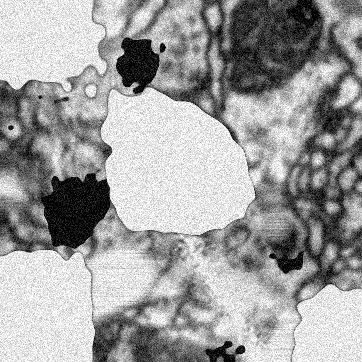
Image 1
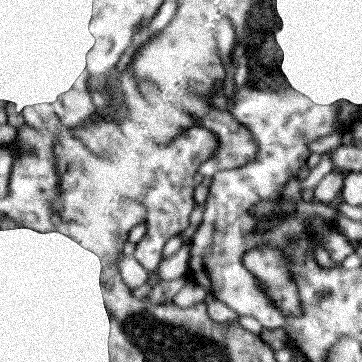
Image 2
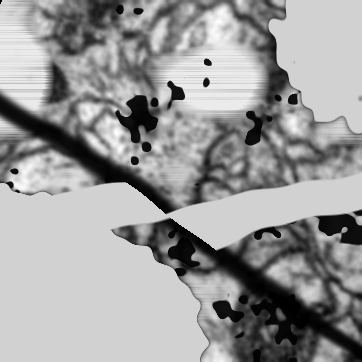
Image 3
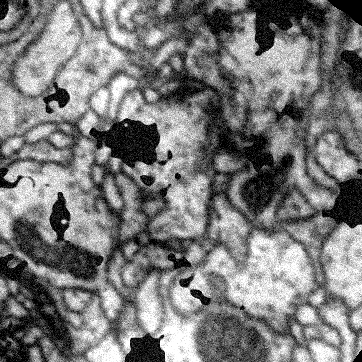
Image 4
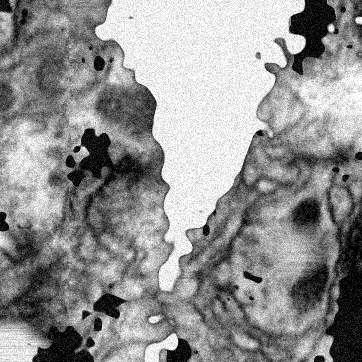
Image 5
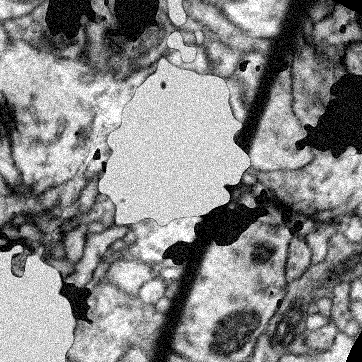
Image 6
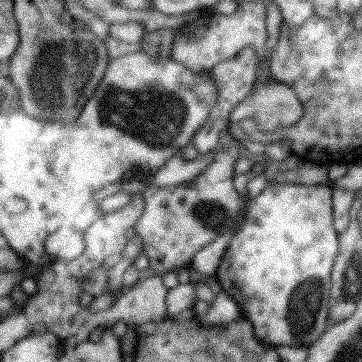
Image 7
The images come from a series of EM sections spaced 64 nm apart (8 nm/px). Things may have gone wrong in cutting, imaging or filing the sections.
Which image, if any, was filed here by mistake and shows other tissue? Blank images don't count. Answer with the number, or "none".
none

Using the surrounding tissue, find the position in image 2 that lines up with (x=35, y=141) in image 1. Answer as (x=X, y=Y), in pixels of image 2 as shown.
(x=25, y=140)

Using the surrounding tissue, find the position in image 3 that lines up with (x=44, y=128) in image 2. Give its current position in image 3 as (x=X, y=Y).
(x=279, y=85)

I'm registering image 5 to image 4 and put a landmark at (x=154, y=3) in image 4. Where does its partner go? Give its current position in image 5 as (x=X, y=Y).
(x=48, y=303)

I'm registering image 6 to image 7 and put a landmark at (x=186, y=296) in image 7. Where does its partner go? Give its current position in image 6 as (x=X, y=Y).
(x=163, y=296)

